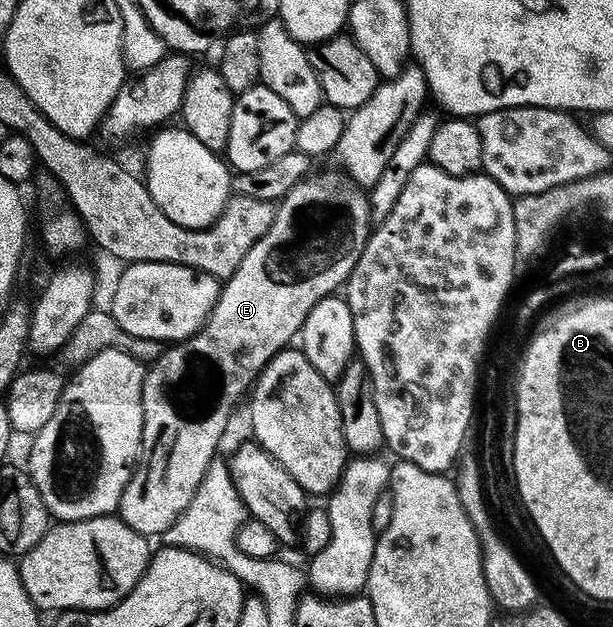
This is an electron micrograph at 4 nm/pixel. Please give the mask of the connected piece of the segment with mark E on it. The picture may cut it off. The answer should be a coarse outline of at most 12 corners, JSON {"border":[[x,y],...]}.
{"border":[[300,180],[143,382],[121,520],[187,510],[233,407],[348,280],[369,198]]}

